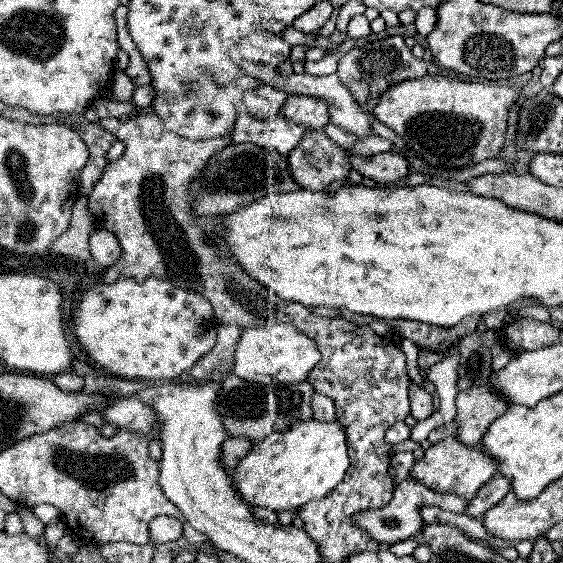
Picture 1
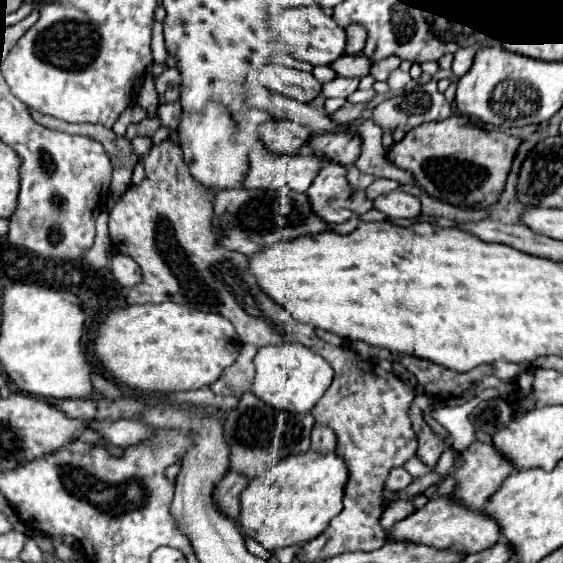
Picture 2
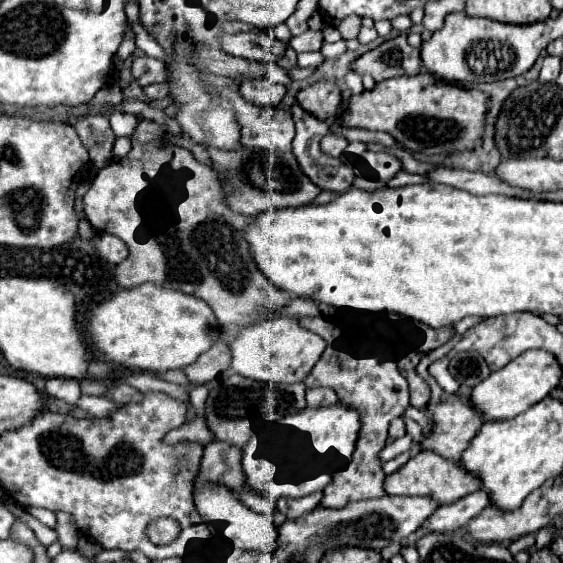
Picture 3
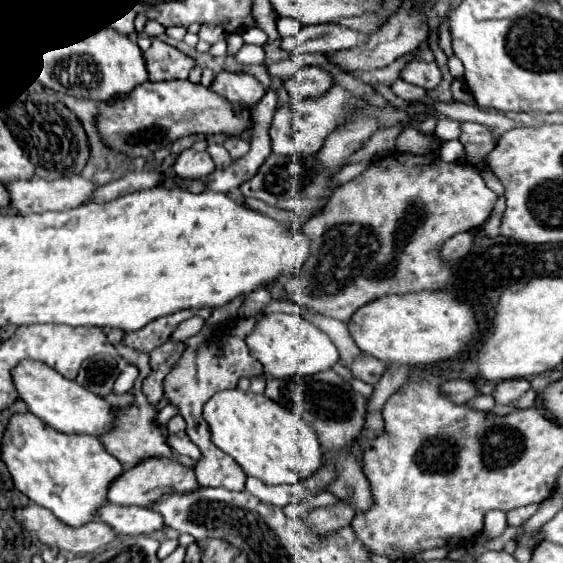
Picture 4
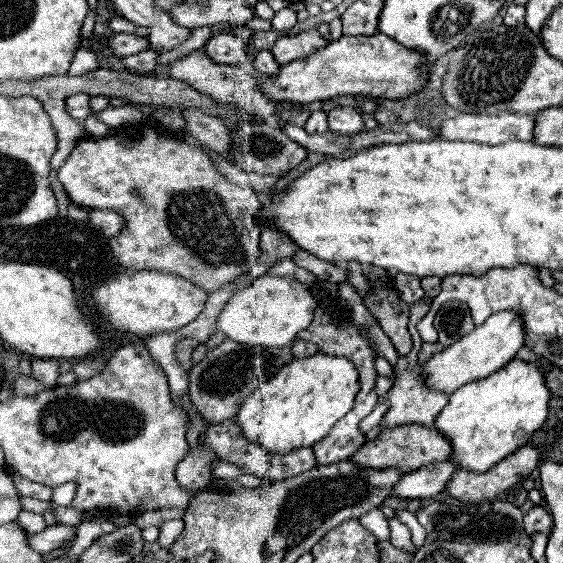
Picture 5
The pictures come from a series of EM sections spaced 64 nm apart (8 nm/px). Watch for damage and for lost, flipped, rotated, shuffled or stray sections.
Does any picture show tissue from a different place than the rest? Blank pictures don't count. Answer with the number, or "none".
none

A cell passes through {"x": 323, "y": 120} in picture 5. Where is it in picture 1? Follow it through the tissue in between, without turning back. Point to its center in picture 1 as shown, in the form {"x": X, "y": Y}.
{"x": 374, "y": 145}

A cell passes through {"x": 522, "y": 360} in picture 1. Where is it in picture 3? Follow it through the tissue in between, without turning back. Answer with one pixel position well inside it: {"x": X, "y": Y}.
{"x": 504, "y": 394}

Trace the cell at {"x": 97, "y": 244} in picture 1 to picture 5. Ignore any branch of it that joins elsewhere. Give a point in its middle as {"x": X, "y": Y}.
{"x": 109, "y": 224}

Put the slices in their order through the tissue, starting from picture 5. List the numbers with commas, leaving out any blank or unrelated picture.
5, 4, 3, 2, 1

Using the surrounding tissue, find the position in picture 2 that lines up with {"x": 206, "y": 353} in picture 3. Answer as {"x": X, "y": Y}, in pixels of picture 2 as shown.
{"x": 229, "y": 368}

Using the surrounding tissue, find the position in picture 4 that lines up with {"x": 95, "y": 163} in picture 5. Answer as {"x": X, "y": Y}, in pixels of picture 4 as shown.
{"x": 455, "y": 188}

